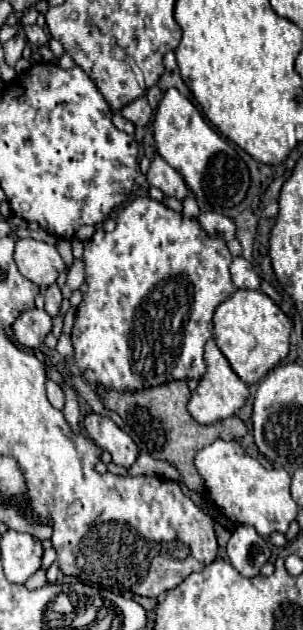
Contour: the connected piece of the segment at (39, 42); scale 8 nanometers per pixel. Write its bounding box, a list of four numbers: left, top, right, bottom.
[24,25,48,47]

